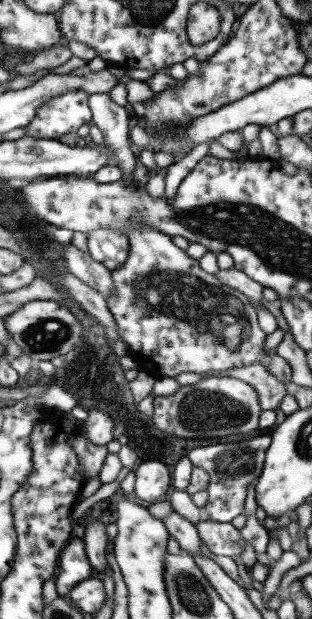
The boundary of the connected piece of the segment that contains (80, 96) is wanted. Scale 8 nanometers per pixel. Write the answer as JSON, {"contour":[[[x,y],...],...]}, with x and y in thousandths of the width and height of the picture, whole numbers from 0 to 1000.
{"contour":[[[247,144],[157,160],[157,166],[119,179],[119,189],[74,208],[87,208],[80,221],[183,228],[208,215],[247,215],[253,205],[292,195],[304,195],[304,183],[292,176],[292,150]]]}

